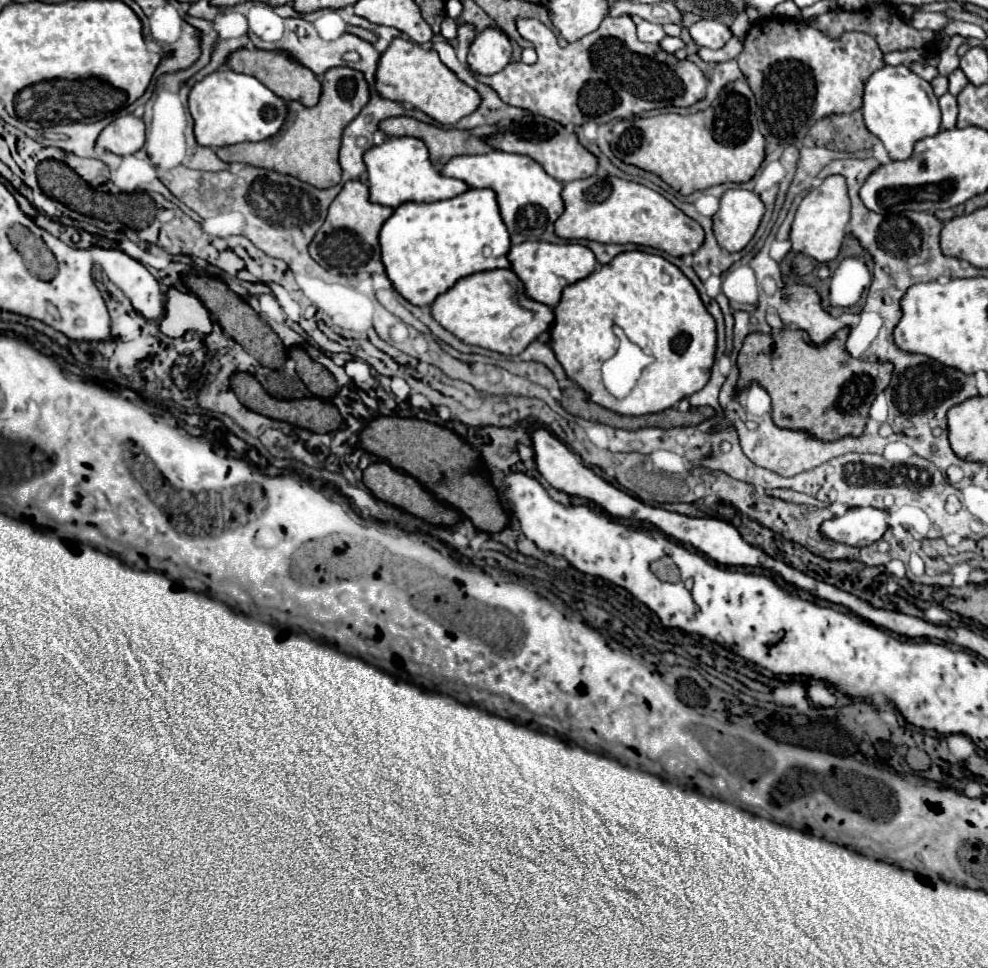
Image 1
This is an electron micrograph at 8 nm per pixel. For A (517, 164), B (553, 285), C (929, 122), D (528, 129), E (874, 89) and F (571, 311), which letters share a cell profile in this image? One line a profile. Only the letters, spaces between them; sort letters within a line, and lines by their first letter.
A
B
C E
D
F

